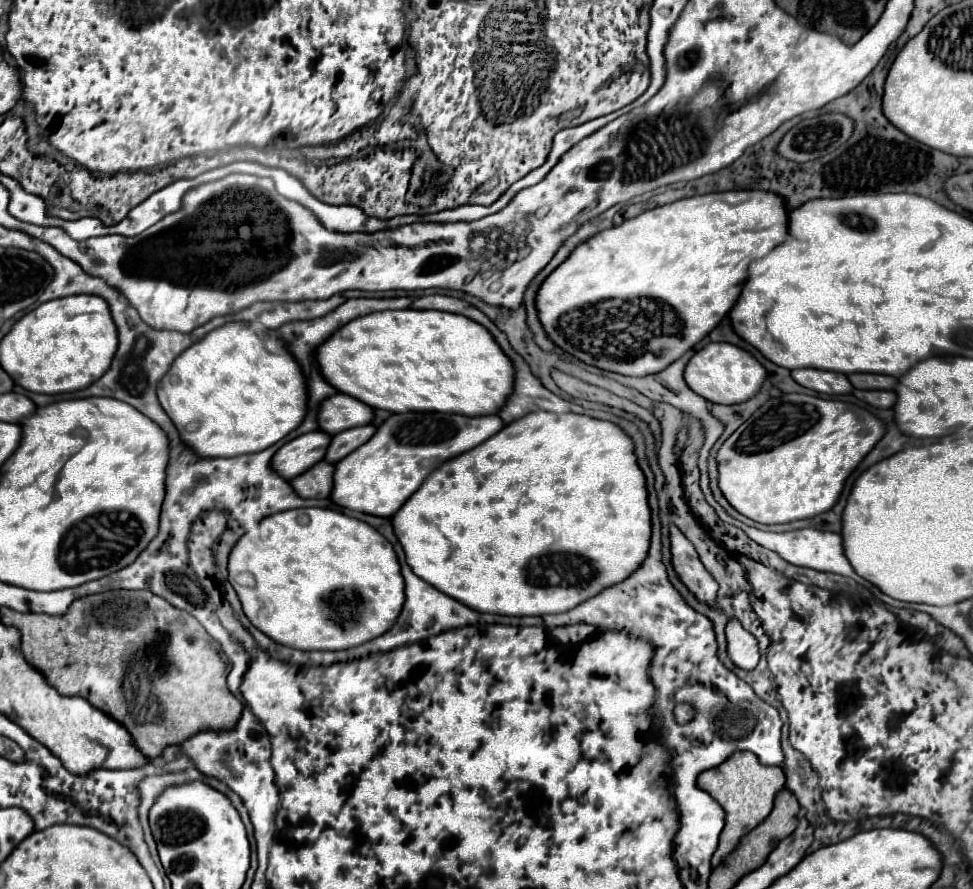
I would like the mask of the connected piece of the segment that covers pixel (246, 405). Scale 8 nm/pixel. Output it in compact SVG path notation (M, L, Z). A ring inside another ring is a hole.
M228 322L206 334L174 360L158 386L158 400L176 424L182 440L196 450L198 456L218 458L260 452L298 428L306 414L308 388L302 366L290 354L278 330L268 330L256 322Z

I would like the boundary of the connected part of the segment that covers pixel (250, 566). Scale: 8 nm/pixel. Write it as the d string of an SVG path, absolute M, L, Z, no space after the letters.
M296 508L264 518L238 540L230 554L228 570L250 622L272 640L298 650L360 646L390 630L406 598L394 546L370 524L328 508Z

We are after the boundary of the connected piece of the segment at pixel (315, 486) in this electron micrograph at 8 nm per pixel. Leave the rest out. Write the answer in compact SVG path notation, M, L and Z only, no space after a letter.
M322 460L318 466L312 466L310 472L290 480L290 484L298 494L302 494L302 498L330 498L334 488L334 470L334 464Z

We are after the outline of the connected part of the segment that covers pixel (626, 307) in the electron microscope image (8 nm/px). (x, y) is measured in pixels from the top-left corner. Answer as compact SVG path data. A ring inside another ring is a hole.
M730 190L730 192L712 192L704 196L692 196L684 200L676 200L672 204L664 204L652 210L642 212L636 218L630 218L622 222L620 226L612 226L584 244L580 244L570 258L560 264L540 286L538 290L538 312L540 312L540 322L544 324L550 340L560 346L564 352L580 358L586 364L594 364L602 370L610 372L620 372L626 376L642 376L642 374L654 374L658 370L664 370L674 362L678 356L688 352L694 344L698 344L710 330L714 330L720 320L732 310L732 306L738 302L742 288L748 278L748 268L754 260L764 258L768 252L772 252L780 242L788 238L788 208L786 200L780 198L780 194L770 194L764 190Z

